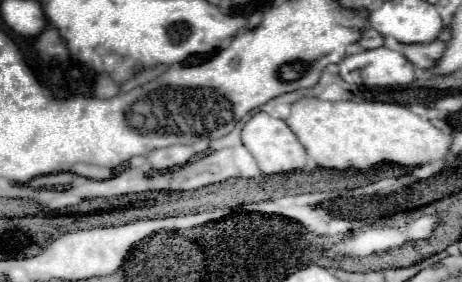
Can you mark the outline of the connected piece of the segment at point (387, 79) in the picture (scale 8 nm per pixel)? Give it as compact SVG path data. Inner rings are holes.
M378 47L348 55L340 61L340 77L364 87L408 85L414 81L414 65L398 51Z

